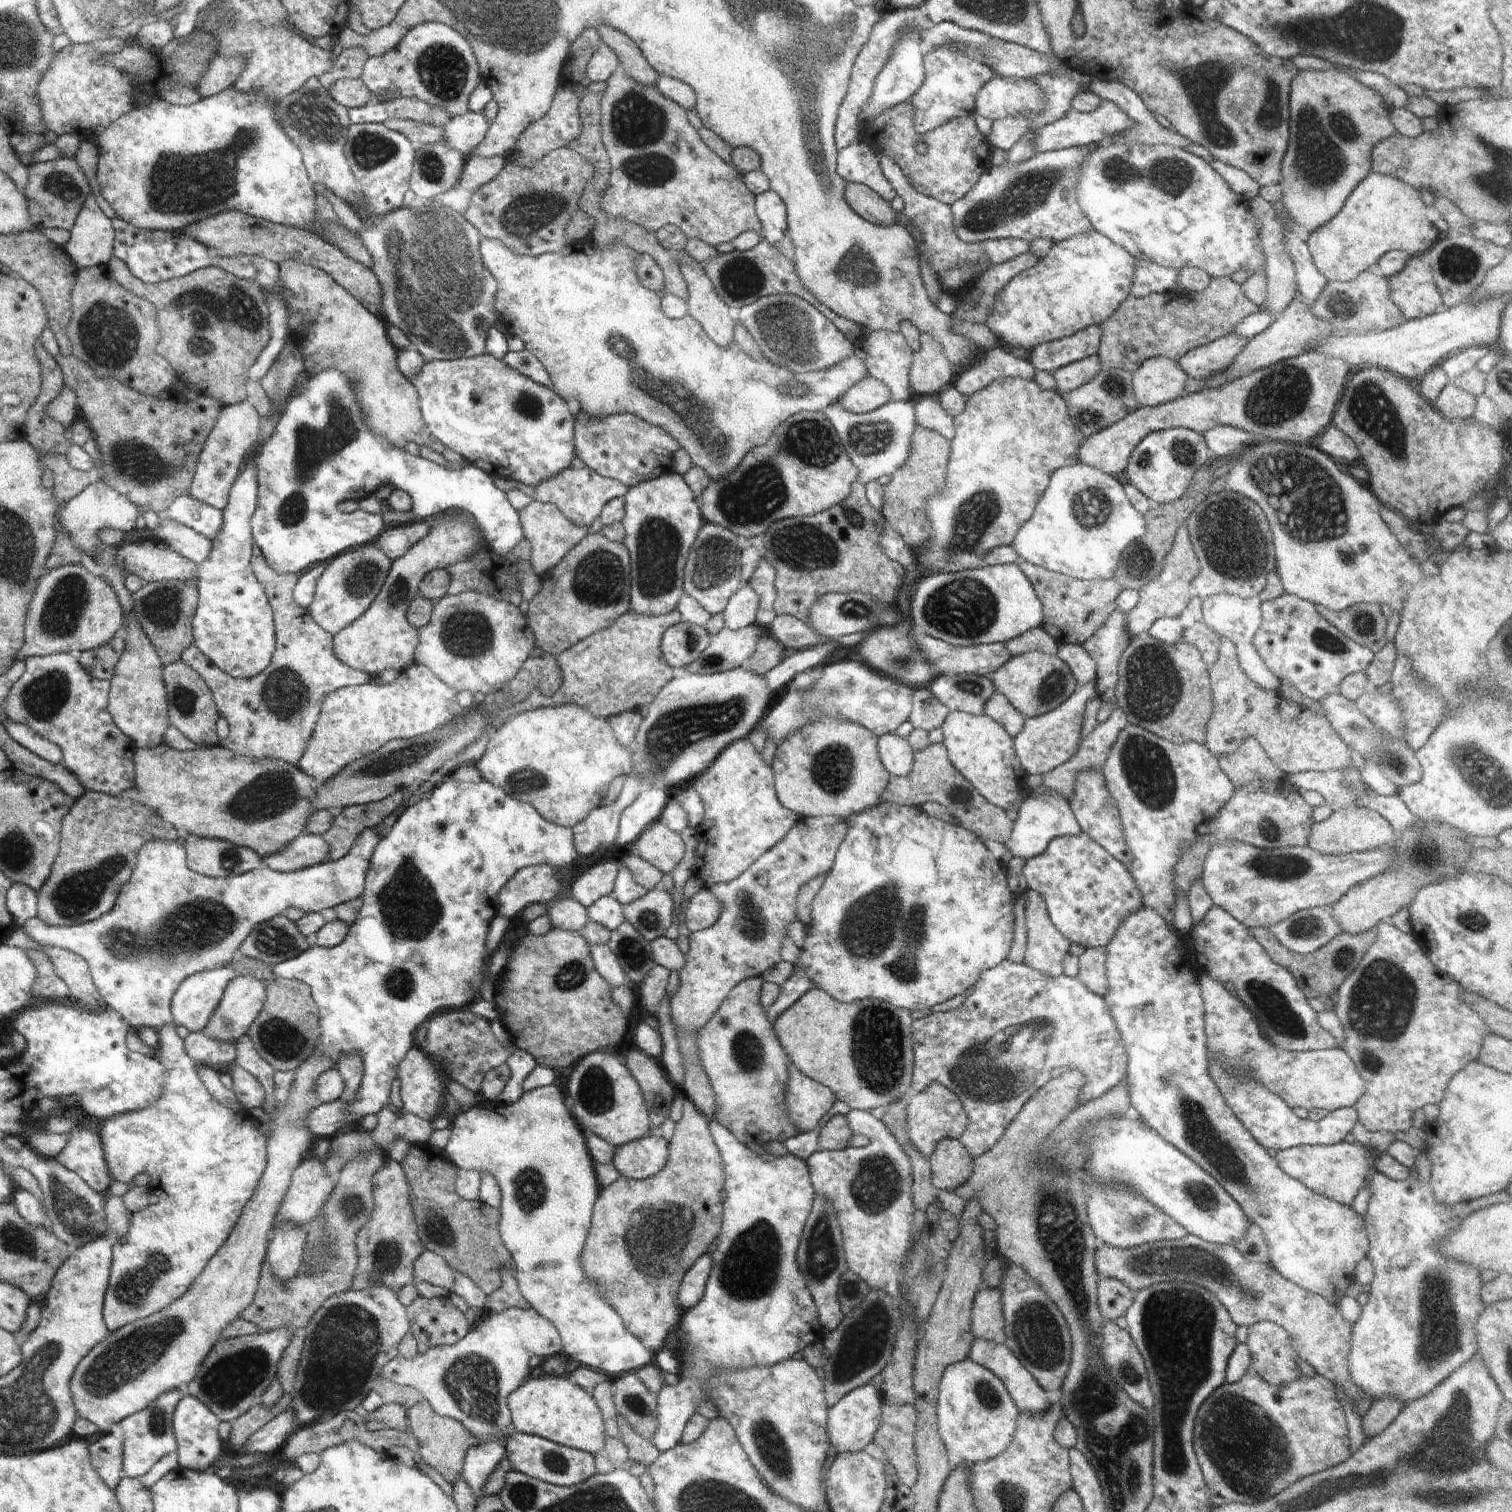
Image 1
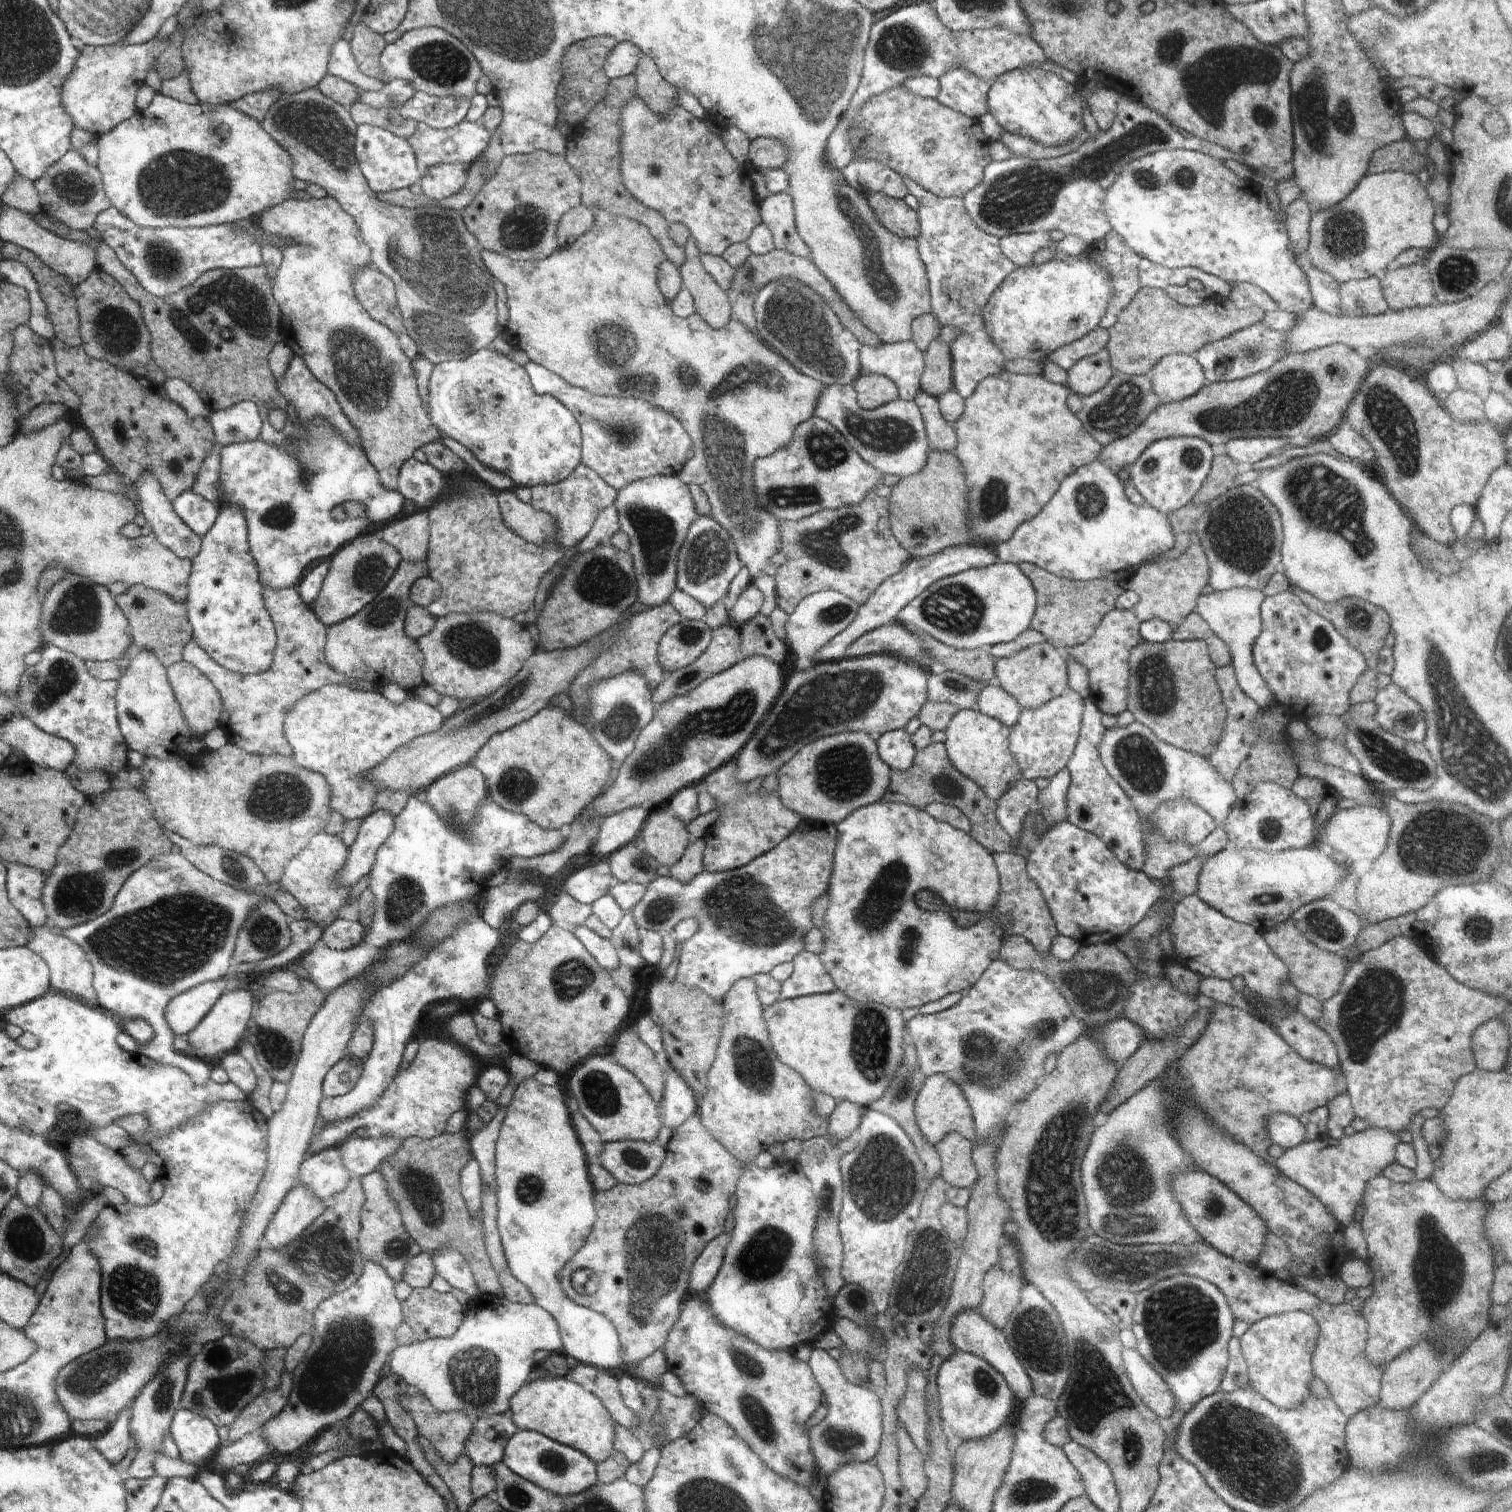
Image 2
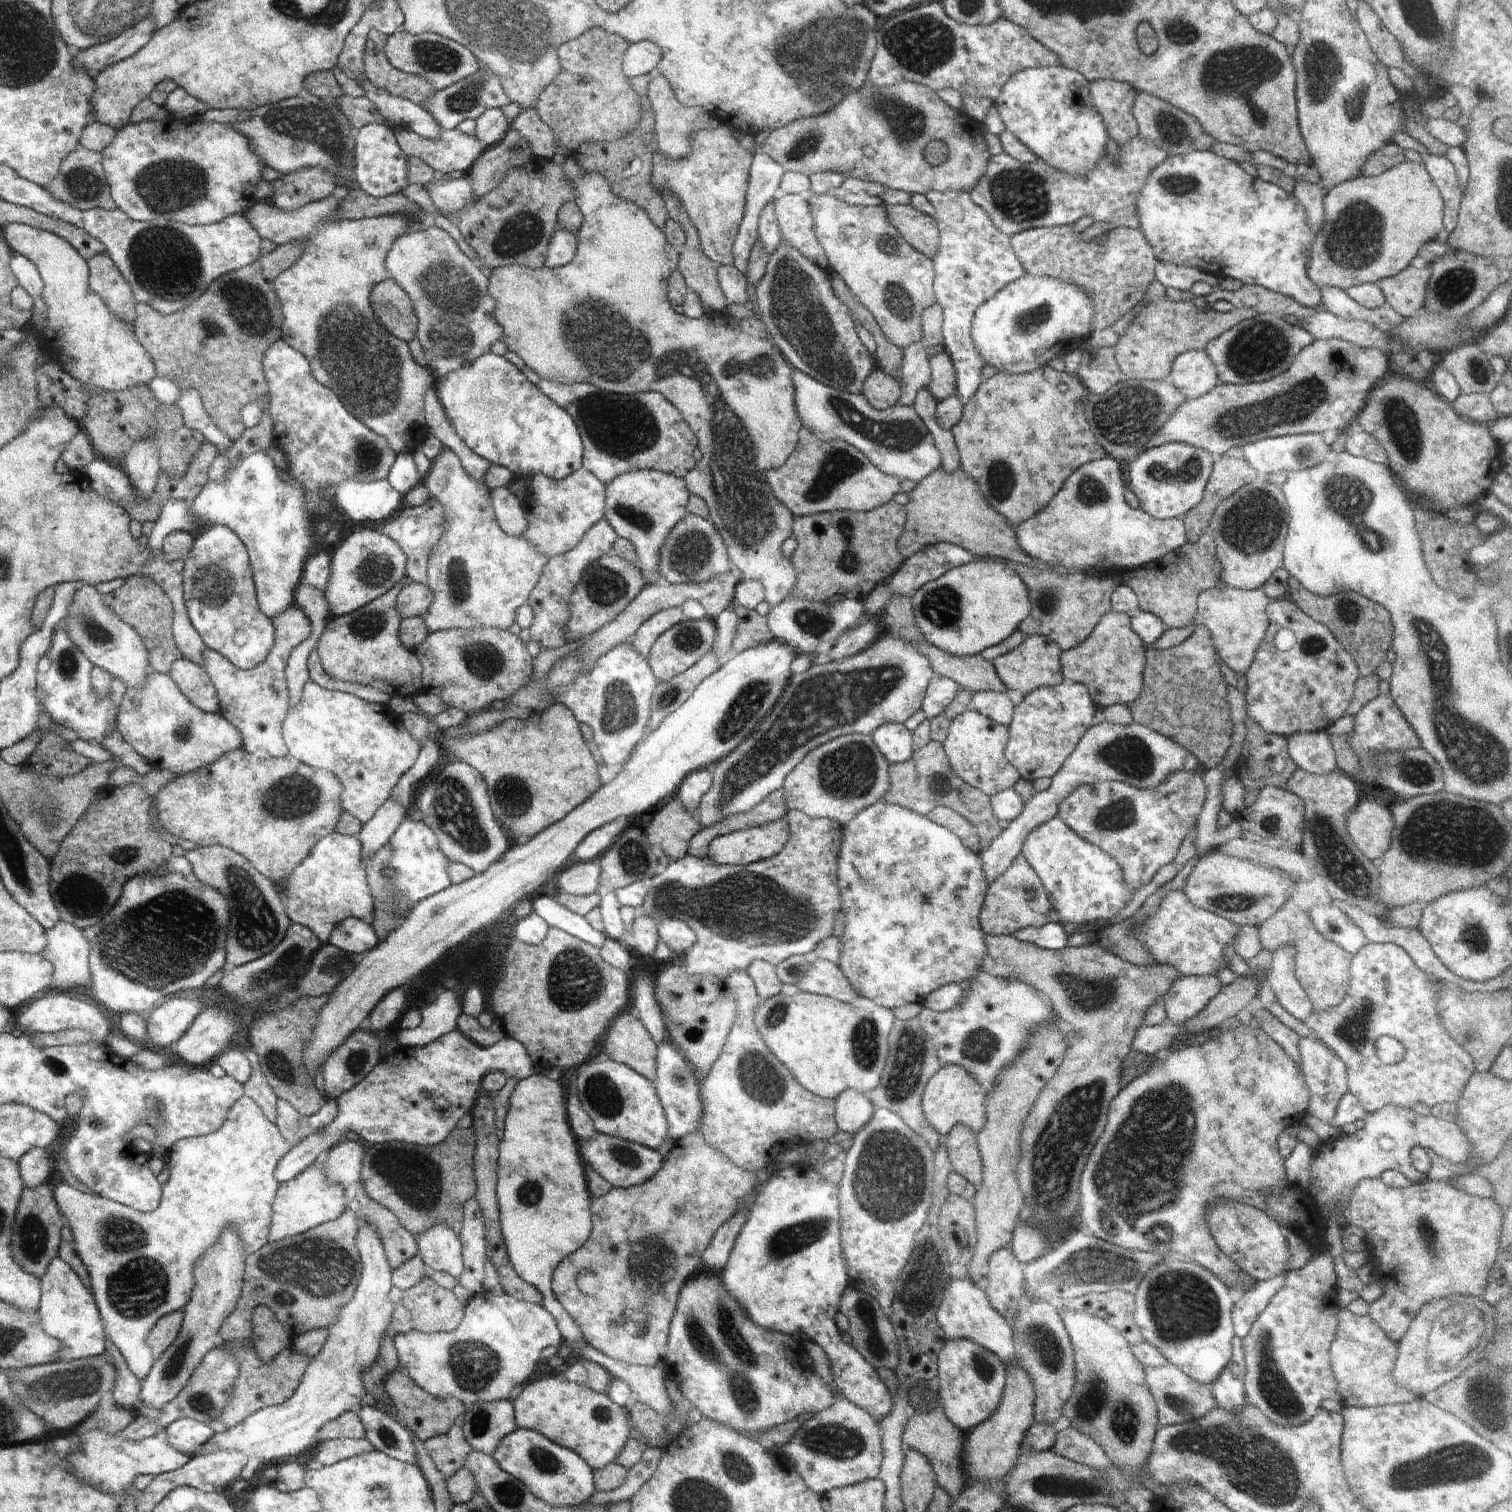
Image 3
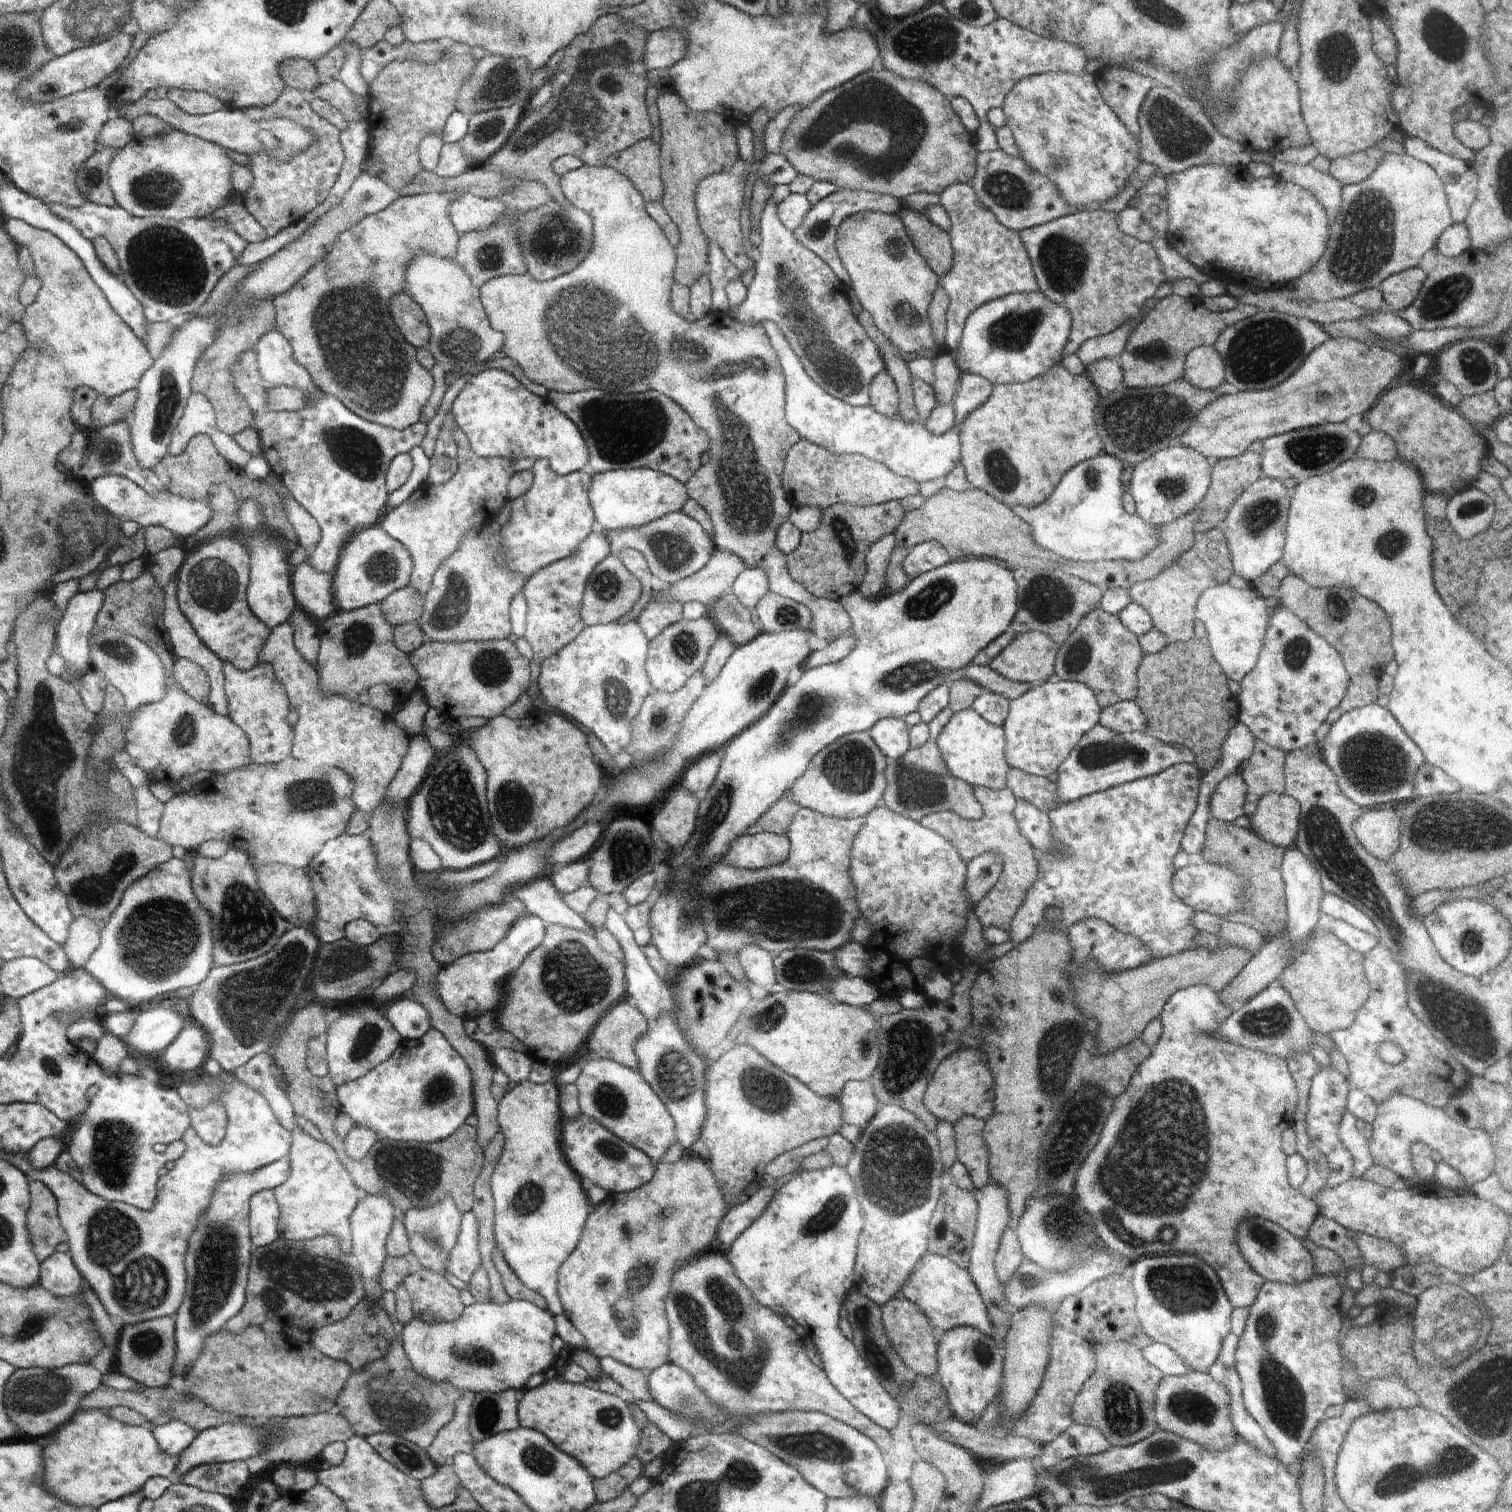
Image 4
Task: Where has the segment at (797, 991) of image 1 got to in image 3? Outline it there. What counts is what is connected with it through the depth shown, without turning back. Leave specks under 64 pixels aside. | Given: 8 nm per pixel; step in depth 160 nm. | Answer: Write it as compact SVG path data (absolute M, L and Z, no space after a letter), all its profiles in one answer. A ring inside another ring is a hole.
M815 956L811 957L810 968L804 972L802 980L794 984L794 990L828 996L840 1002L854 1002L858 998L858 992L854 992L838 965Z

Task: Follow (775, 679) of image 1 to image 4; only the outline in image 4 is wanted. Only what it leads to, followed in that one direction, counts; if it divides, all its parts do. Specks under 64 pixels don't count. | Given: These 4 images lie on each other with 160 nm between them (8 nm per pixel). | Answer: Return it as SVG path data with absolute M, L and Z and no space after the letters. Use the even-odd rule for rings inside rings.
M935 541L914 546L909 554L904 558L902 570L910 579L916 578L930 570L942 567L948 562L954 562L954 556L950 556L950 552Z

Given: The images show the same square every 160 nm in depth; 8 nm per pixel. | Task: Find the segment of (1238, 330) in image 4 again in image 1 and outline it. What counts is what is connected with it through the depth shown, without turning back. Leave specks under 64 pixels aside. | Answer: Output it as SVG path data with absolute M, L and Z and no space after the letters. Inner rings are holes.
M1232 332L1225 337L1189 350L1177 361L1189 377L1206 381L1211 375L1226 370L1249 339Z

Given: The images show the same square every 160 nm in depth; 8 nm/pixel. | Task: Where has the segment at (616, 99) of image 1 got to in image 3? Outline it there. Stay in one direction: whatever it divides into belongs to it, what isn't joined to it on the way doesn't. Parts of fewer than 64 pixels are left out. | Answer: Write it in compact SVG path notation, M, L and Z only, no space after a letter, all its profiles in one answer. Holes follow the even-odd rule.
M729 128L698 130L690 136L690 154L684 158L666 158L655 145L652 148L650 186L663 196L672 194L682 202L690 223L698 232L702 252L714 264L733 265L732 246L746 210L747 182L753 155L742 148Z

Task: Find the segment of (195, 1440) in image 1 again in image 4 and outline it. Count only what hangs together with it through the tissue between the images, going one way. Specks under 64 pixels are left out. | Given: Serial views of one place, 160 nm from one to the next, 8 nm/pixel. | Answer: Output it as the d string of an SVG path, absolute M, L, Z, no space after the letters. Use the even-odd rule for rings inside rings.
M172 1420L164 1425L154 1426L152 1434L160 1450L164 1450L166 1454L174 1454L174 1456L179 1456L197 1436L192 1426L180 1420Z

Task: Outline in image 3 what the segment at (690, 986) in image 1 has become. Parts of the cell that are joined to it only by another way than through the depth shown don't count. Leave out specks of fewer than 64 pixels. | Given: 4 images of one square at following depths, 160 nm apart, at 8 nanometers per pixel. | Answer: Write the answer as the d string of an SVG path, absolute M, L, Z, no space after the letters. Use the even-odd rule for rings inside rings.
M789 810L787 816L791 835L782 850L767 860L746 866L720 866L708 856L696 858L689 854L647 881L646 899L640 912L656 924L666 918L676 918L696 934L696 944L676 960L690 976L712 974L725 981L732 970L746 970L754 960L766 960L776 967L790 956L811 956L818 942L832 935L836 914L842 906L836 858L844 826L828 818L812 820L800 810Z

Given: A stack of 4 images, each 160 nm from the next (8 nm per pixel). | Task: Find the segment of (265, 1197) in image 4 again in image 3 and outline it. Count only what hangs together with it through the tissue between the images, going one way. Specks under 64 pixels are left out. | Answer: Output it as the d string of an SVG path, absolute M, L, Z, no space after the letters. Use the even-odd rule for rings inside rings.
M243 1095L234 1102L221 1128L198 1138L178 1140L169 1148L165 1166L170 1170L170 1178L162 1184L164 1194L158 1208L150 1214L133 1210L107 1197L84 1194L62 1181L51 1186L59 1212L65 1224L72 1228L73 1250L85 1265L105 1335L120 1350L130 1372L139 1380L146 1378L155 1364L154 1354L146 1345L146 1336L158 1318L188 1304L190 1292L196 1284L198 1258L201 1261L202 1256L214 1248L222 1228L234 1228L245 1257L258 1252L269 1242L272 1203L280 1186L274 1170L290 1150L276 1124L266 1119L262 1110Z

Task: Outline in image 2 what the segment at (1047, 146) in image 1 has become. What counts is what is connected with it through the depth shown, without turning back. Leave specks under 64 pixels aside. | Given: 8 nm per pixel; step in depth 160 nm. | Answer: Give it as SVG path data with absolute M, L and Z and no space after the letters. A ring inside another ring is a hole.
M1084 130L1067 145L1054 148L1045 147L1034 142L1032 139L1003 131L999 141L1012 152L1014 157L1028 157L1032 160L1040 160L1059 157L1075 151L1088 138L1090 138L1089 134Z

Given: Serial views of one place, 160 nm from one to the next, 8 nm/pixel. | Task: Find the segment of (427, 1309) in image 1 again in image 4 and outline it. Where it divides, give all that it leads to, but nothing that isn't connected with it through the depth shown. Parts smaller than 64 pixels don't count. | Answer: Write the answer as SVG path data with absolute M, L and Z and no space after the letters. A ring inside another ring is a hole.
M422 1269L408 1275L402 1285L408 1292L413 1317L426 1324L454 1322L463 1314L460 1292L442 1274Z

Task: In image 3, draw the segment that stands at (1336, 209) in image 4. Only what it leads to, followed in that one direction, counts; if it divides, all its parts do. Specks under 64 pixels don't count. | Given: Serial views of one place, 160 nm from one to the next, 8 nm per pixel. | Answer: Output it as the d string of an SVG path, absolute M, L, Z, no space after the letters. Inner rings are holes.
M1297 182L1293 186L1293 194L1300 206L1306 210L1306 224L1310 224L1312 232L1316 234L1322 230L1324 224L1324 188L1320 184L1310 184L1310 182Z

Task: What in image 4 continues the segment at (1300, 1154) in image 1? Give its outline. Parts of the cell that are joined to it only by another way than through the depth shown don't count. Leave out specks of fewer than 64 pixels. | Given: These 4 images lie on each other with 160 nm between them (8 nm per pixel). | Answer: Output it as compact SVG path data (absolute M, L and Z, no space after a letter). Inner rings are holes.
M1396 1094L1386 1098L1377 1106L1376 1117L1372 1122L1372 1135L1366 1136L1366 1145L1372 1157L1371 1166L1380 1166L1394 1172L1404 1180L1410 1180L1413 1185L1420 1185L1421 1179L1414 1170L1410 1157L1410 1147L1414 1142L1426 1144L1438 1152L1442 1161L1452 1166L1466 1180L1468 1188L1484 1178L1494 1168L1492 1140L1482 1129L1472 1130L1461 1125L1446 1114L1441 1108L1433 1108L1410 1096Z

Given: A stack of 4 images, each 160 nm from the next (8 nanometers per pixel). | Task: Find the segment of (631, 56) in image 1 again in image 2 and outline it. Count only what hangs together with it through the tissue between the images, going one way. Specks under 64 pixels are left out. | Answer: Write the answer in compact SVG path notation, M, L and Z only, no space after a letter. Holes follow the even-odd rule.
M642 52L634 76L637 82L636 94L654 114L664 117L679 106L677 88L662 78L654 61Z

